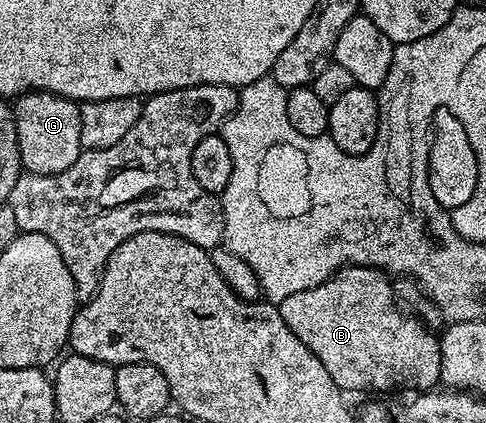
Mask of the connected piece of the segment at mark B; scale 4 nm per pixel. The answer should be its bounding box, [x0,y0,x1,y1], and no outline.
[278,264,441,394]

